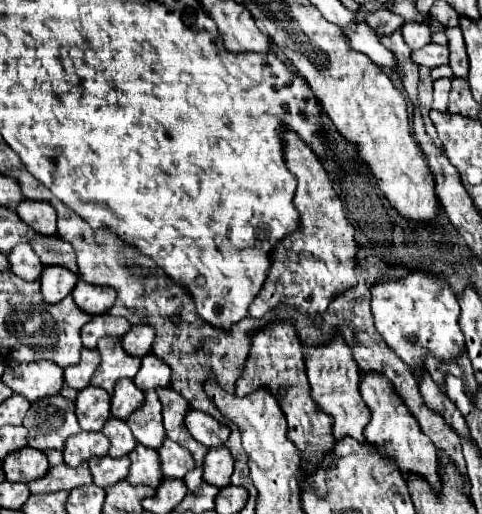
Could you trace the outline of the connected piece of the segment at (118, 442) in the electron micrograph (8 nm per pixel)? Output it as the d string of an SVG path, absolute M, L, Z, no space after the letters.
M110 417L108 423L104 425L102 429L104 435L108 435L110 439L110 455L112 457L126 457L132 447L136 447L136 439L128 427L128 423L124 419L116 419L116 417Z

